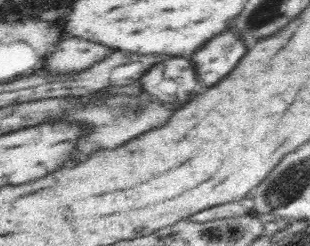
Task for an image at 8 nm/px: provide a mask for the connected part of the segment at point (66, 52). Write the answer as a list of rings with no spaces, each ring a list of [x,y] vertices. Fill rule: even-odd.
[[[64,38],[60,44],[56,44],[46,60],[46,70],[56,72],[56,74],[66,74],[70,72],[82,72],[100,62],[104,56],[114,52],[112,48],[106,48],[102,44],[84,40],[84,38]]]

